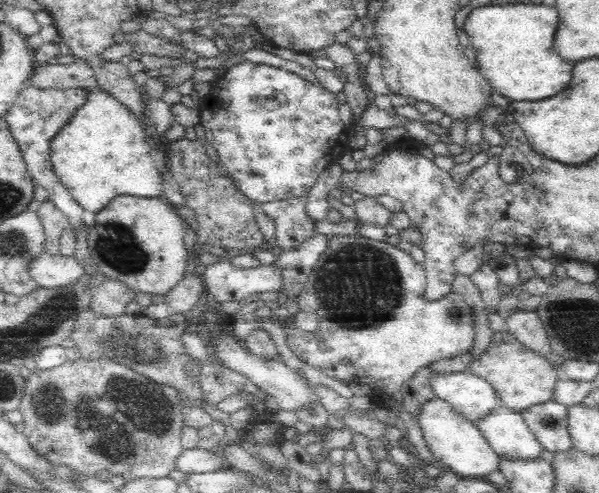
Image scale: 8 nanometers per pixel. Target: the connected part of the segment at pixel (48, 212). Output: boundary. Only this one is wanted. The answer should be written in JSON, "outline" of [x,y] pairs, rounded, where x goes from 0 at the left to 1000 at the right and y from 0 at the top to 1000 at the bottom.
{"outline":[[[82,404],[65,418],[62,428],[78,477],[75,513],[97,513],[102,489],[109,477],[105,465],[117,456],[112,438],[95,424],[92,414],[85,414]]]}

